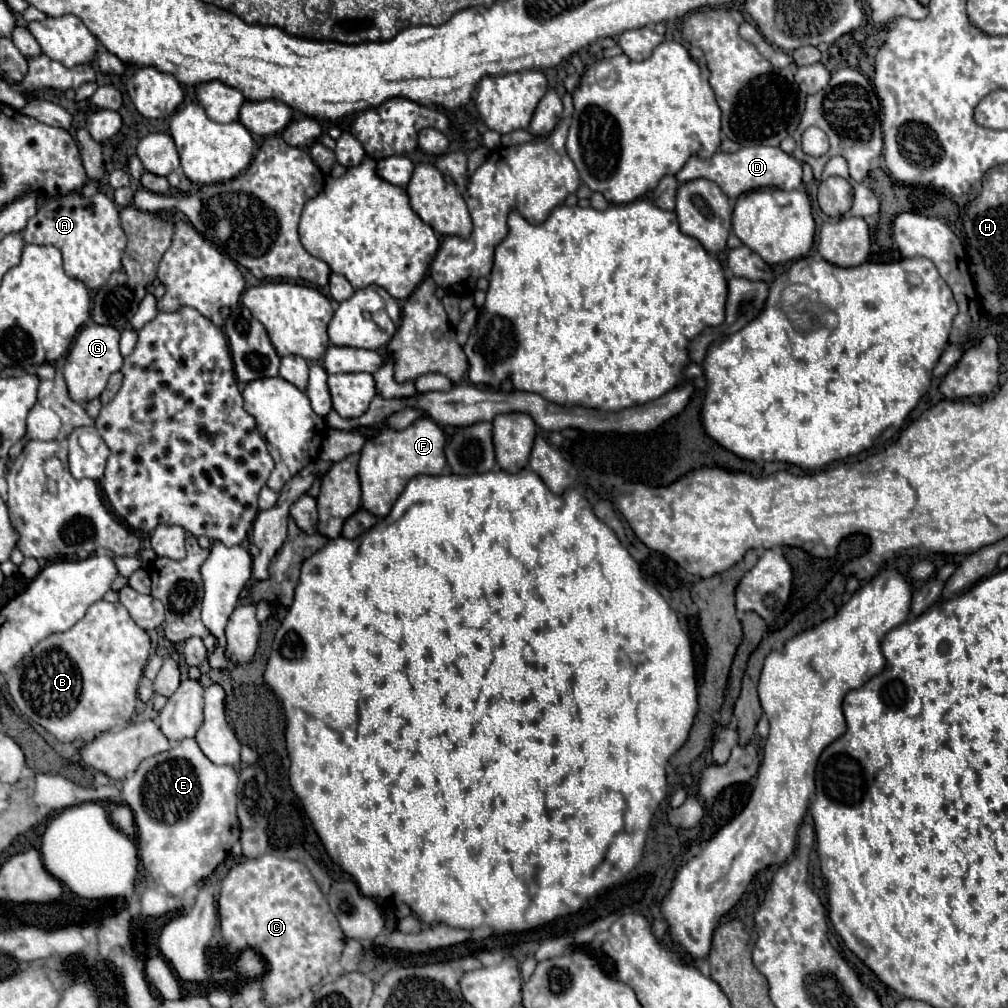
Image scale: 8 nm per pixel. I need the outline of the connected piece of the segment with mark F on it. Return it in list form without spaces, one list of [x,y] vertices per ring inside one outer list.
[[[418,418],[404,430],[384,430],[378,438],[370,440],[362,448],[362,458],[358,466],[360,486],[362,486],[362,508],[376,518],[388,516],[394,500],[406,486],[406,482],[418,474],[438,476],[444,472],[446,458],[444,458],[444,432],[440,426],[430,418]]]

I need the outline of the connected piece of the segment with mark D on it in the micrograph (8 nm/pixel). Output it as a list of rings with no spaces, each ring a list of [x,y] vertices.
[[[746,146],[746,148],[740,148],[734,154],[716,152],[708,160],[692,156],[684,164],[684,168],[676,174],[676,180],[680,184],[684,184],[684,182],[690,182],[690,180],[696,180],[696,178],[706,178],[706,180],[716,182],[728,198],[736,200],[740,194],[756,190],[756,188],[780,188],[780,190],[800,188],[800,184],[802,184],[802,166],[790,154],[782,152],[780,148]]]

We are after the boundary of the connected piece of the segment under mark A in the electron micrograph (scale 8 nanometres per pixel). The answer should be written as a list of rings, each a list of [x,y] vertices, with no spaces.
[[[72,192],[68,196],[46,200],[40,204],[36,216],[28,220],[28,226],[22,230],[22,238],[26,244],[58,248],[64,258],[64,272],[70,278],[80,280],[88,290],[98,290],[112,272],[122,268],[126,248],[126,234],[120,226],[118,208],[102,192],[92,198]]]

